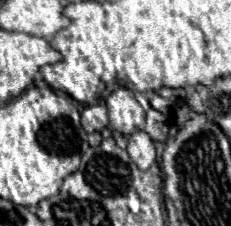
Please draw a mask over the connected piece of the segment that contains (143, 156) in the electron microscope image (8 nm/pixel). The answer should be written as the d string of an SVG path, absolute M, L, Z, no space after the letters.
M136 132L132 136L128 136L128 154L132 158L132 162L140 168L140 170L148 170L154 160L156 160L156 148L152 138L146 132Z

